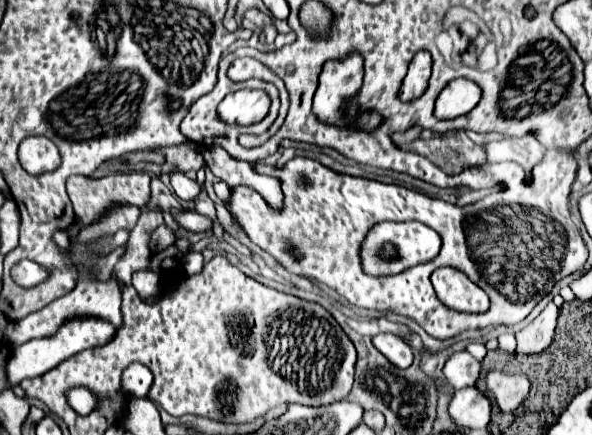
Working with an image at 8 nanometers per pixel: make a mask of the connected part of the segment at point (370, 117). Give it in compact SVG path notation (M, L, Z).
M351 53L347 55L345 59L337 59L337 61L327 61L323 65L323 71L319 75L319 89L315 93L315 101L313 101L312 111L318 117L319 120L324 123L329 123L336 126L352 125L355 127L355 123L359 127L365 127L365 129L375 129L379 125L379 117L373 115L373 113L365 113L361 119L347 120L342 112L343 101L351 95L355 95L359 89L361 89L361 83L363 83L363 59L359 53Z

